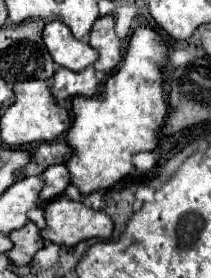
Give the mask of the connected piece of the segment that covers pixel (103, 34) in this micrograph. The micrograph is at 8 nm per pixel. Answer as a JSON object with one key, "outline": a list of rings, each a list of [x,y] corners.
{"outline":[[[102,16],[94,22],[94,26],[90,30],[90,46],[94,50],[98,50],[98,54],[100,54],[94,68],[98,72],[110,74],[122,58],[122,42],[114,34],[114,18],[112,16]]]}

